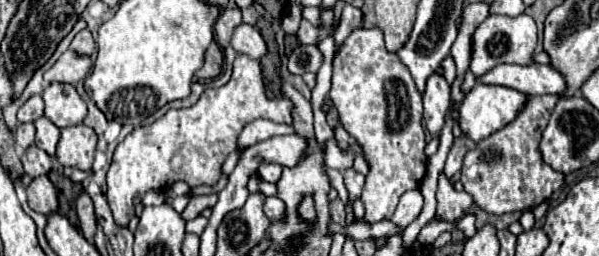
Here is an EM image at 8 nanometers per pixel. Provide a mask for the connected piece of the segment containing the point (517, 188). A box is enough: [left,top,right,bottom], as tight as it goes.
[460,96,563,214]

